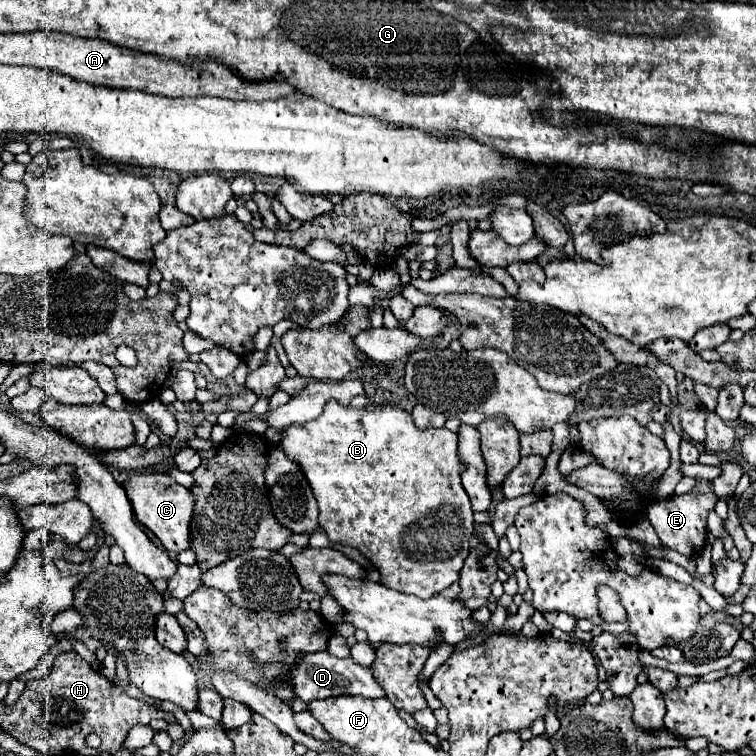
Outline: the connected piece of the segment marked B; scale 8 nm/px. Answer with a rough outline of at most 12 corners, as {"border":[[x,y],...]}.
{"border":[[399,406],[283,430],[331,542],[381,584],[459,580],[459,436]]}

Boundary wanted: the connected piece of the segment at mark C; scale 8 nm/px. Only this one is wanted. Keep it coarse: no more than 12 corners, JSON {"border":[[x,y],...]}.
{"border":[[167,472],[125,482],[167,552],[191,544],[193,492]]}

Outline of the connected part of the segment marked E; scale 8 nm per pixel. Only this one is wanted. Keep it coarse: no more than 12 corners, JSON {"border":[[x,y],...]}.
{"border":[[712,482],[667,500],[646,516],[663,546],[699,556],[707,512],[717,497]]}

